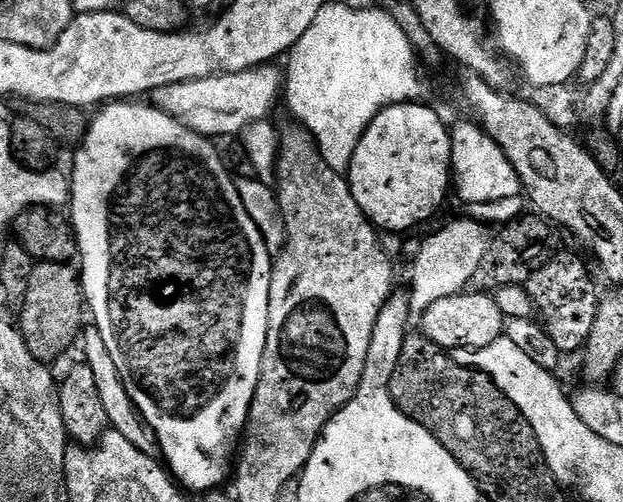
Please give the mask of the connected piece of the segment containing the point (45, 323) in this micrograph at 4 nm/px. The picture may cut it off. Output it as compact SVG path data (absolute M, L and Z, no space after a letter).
M37 262L27 278L27 292L23 297L25 316L19 321L19 329L35 360L53 363L80 337L85 320L85 304L78 273L62 262Z

